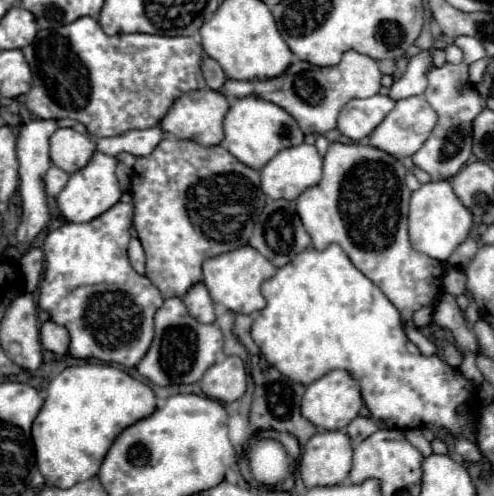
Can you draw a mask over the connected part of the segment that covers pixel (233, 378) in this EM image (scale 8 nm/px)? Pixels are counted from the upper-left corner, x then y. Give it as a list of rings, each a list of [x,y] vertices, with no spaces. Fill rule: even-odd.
[[[225,357],[221,363],[209,367],[199,383],[203,393],[211,399],[217,399],[221,403],[237,401],[243,397],[247,385],[245,365],[239,357]]]

